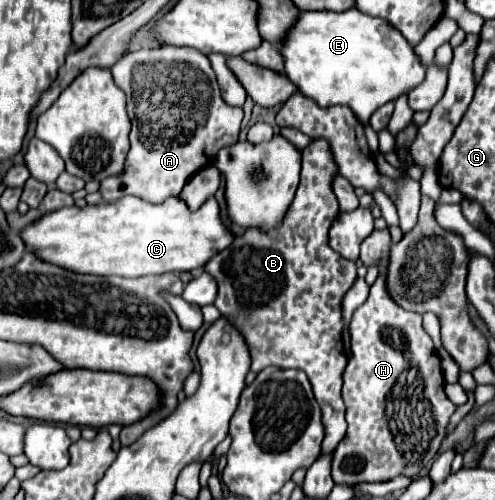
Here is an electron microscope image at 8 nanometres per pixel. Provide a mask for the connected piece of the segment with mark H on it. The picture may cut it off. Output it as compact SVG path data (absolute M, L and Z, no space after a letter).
M376 229L360 245L360 259L366 267L378 269L378 279L370 287L370 295L364 305L360 305L350 323L350 351L352 359L344 371L342 399L346 403L346 421L348 431L344 441L336 447L332 455L332 479L334 483L380 483L390 481L398 475L410 479L420 473L428 473L432 461L436 459L440 445L446 437L446 427L450 417L456 413L456 405L444 393L444 377L440 369L440 357L434 351L434 343L422 325L422 315L406 311L390 299L386 291L386 263L390 261L390 231Z

